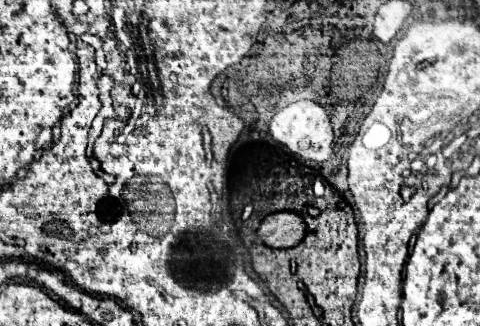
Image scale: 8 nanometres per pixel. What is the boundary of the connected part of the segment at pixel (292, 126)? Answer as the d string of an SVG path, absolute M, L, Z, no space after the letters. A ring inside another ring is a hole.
M300 100L296 104L290 104L282 110L278 110L270 122L270 134L276 142L284 144L290 152L314 160L314 162L326 162L332 156L334 146L334 132L330 124L328 112L314 100Z

